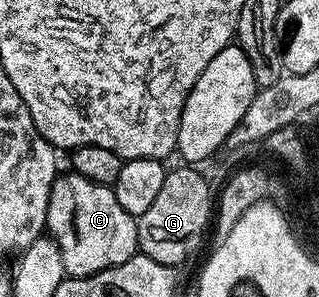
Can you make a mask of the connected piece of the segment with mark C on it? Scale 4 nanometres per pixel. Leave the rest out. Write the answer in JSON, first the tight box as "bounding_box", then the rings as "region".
{"bounding_box":[46,173,138,277],"region":[[[73,173],[59,174],[46,214],[49,238],[58,242],[67,276],[85,277],[128,261],[138,251],[138,220],[116,201],[113,187],[96,185]]]}

